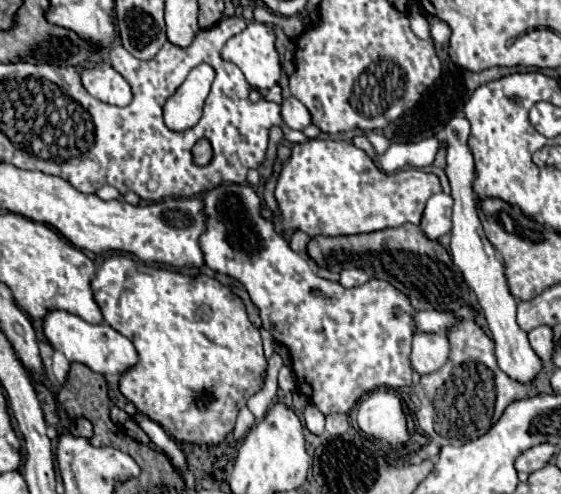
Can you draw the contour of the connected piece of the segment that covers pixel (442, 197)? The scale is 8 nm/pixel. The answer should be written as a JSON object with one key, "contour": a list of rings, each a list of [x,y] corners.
{"contour":[[[436,193],[428,199],[422,221],[420,221],[420,229],[432,241],[450,233],[452,229],[452,197],[450,195]]]}

